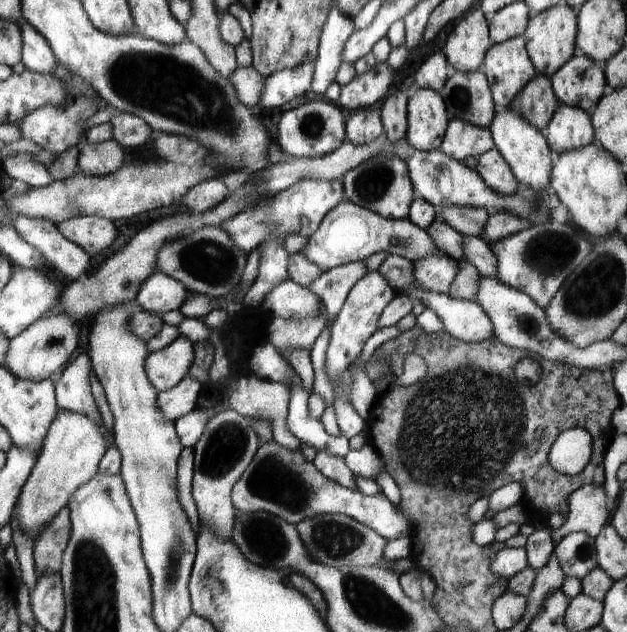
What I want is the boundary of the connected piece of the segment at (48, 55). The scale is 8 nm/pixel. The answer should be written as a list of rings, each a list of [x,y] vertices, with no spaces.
[[[23,17],[18,22],[23,32],[23,58],[22,62],[27,70],[35,73],[51,74],[57,63],[51,47],[47,45],[45,38],[33,29]]]

